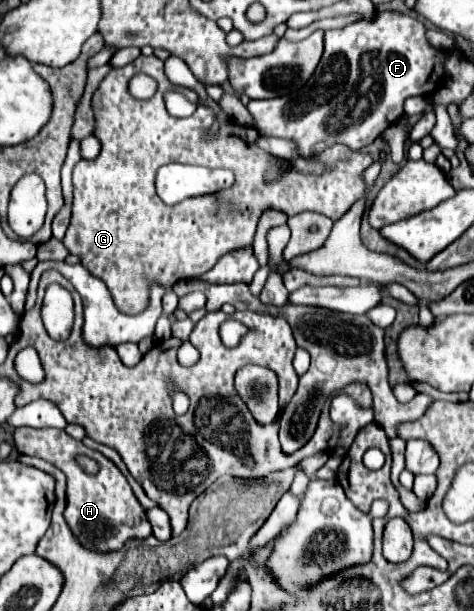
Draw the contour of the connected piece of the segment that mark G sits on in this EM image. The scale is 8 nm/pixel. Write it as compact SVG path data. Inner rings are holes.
M138 57L132 65L112 69L94 93L96 125L92 135L100 139L102 151L96 159L78 161L74 167L74 209L64 245L80 257L84 267L106 283L116 307L128 315L146 309L149 285L153 281L172 289L178 281L210 271L224 253L252 245L260 215L268 207L280 209L288 217L314 211L330 219L340 219L366 193L362 171L372 165L370 155L334 145L320 155L322 161L332 163L326 175L302 175L284 163L278 179L266 183L264 171L270 167L270 155L256 147L254 139L258 133L252 127L228 121L208 139L214 123L212 109L198 105L186 119L172 117L164 105L164 93L168 89L172 85L158 57ZM138 71L158 81L154 99L138 101L128 93L128 81ZM244 135L248 143L242 139ZM168 163L226 167L236 173L236 183L220 195L188 198L170 207L154 191L154 173Z

